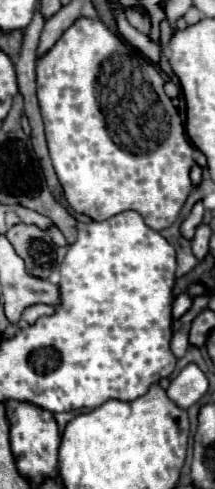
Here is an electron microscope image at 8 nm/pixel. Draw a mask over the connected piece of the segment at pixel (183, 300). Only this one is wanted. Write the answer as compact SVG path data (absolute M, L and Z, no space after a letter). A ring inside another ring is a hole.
M179 294L173 304L173 318L179 320L191 306L193 306L193 298L189 294Z

